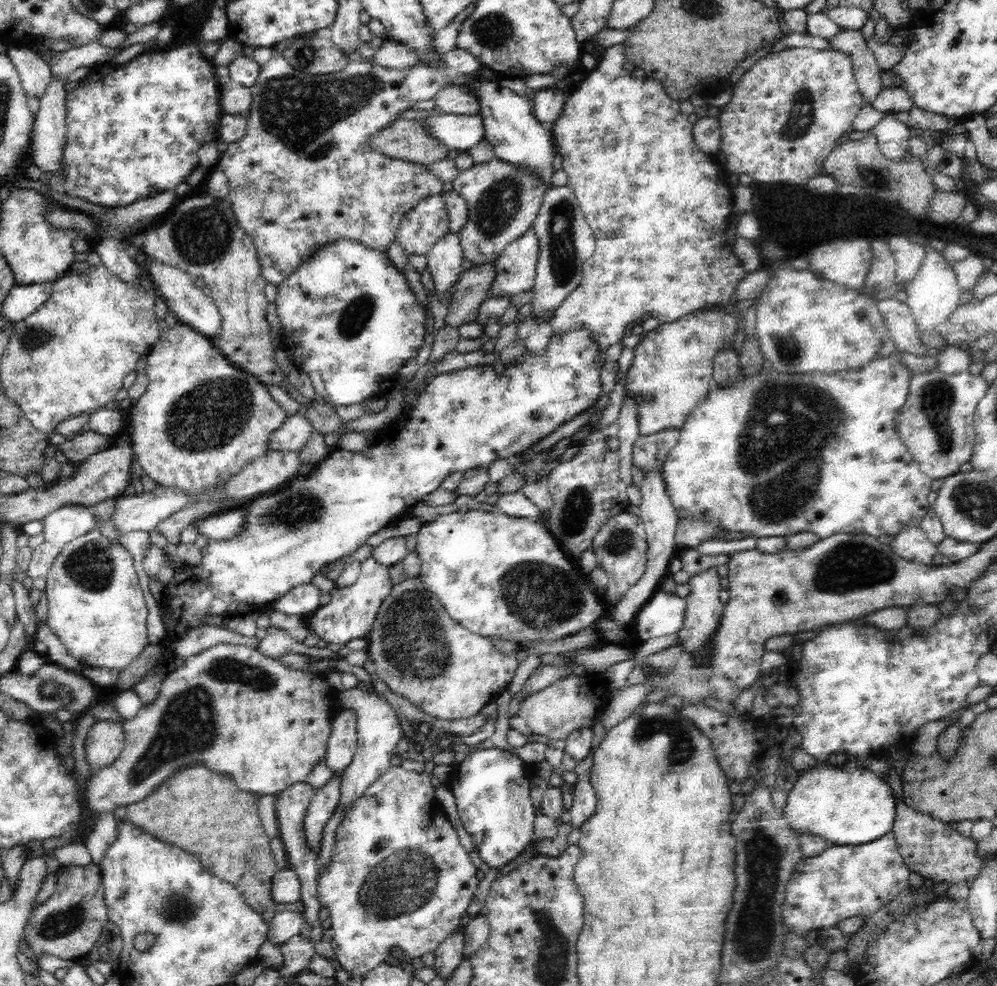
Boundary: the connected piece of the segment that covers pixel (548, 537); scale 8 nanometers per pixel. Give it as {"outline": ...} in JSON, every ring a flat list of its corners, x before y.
{"outline":[[458,510,426,521,417,532,416,552,422,559,418,576,443,608,470,632,520,644,556,642,594,625,608,613,601,591,560,548,544,521,521,519,502,512]]}

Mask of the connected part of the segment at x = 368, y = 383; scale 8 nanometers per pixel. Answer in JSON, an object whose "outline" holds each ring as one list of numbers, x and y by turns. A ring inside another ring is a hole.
{"outline":[[340,240,329,241,322,248,318,248,316,252,302,262,296,270,286,280,277,285,277,297,275,303,277,306,277,315,281,323,281,331,283,333,282,347,292,357,294,365,300,369,302,373,307,373,311,378,312,387,316,395,324,398,327,403,338,406,349,406,350,404,359,404,371,397,387,396,389,392,394,390,398,384,398,371,406,366,406,362,412,357,416,357,424,343,426,335,425,322,426,311,424,307,418,303,417,298,412,293,408,281,404,273,400,272,388,259,386,252,380,252,378,249,368,248,359,243,358,240]]}

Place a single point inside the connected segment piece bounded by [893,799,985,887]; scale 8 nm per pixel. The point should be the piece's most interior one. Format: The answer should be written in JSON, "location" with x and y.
{"location":[931,849]}

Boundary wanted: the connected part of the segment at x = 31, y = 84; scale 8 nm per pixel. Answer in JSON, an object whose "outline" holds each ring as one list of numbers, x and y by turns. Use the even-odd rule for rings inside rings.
{"outline":[[16,45,8,51,11,51,11,60,16,64,16,72,25,93,38,99,42,98,44,90,50,86,54,76,50,67,38,61,32,48]]}

